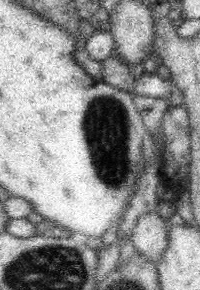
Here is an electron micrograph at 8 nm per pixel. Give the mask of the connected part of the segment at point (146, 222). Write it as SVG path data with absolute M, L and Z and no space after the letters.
M156 210L144 212L137 217L131 231L131 240L134 242L135 251L154 265L162 257L168 247L168 232L166 220Z

